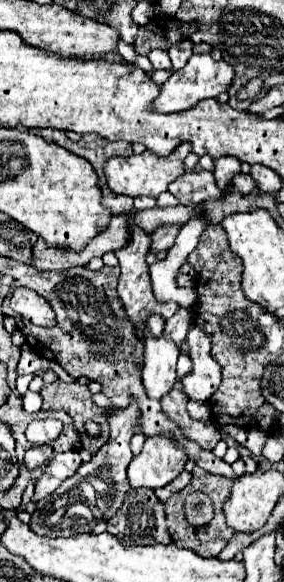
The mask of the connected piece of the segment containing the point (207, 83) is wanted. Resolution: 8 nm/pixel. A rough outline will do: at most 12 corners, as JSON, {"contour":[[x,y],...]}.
{"contour":[[193,55],[159,85],[153,111],[177,113],[217,97],[235,77],[225,61]]}

